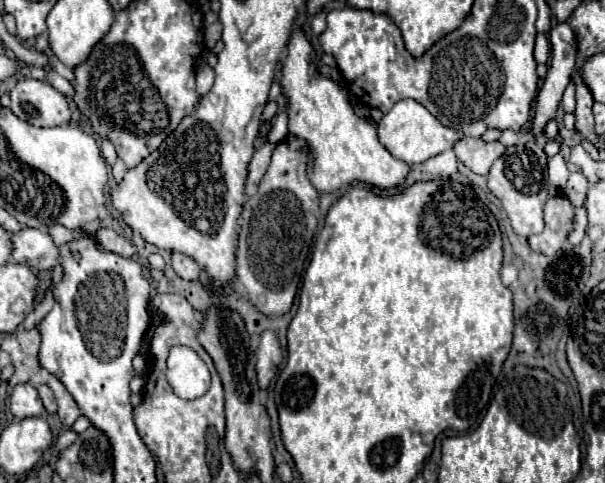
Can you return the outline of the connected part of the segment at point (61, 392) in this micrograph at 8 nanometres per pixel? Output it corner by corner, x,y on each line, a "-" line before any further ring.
50,375
48,385
50,385
50,389
52,389
54,395
56,395
60,421
66,423
66,425
68,425
68,423
74,423
74,421
80,417
80,409
78,409
74,397
68,393
68,389
62,385
62,381
60,381
56,375

